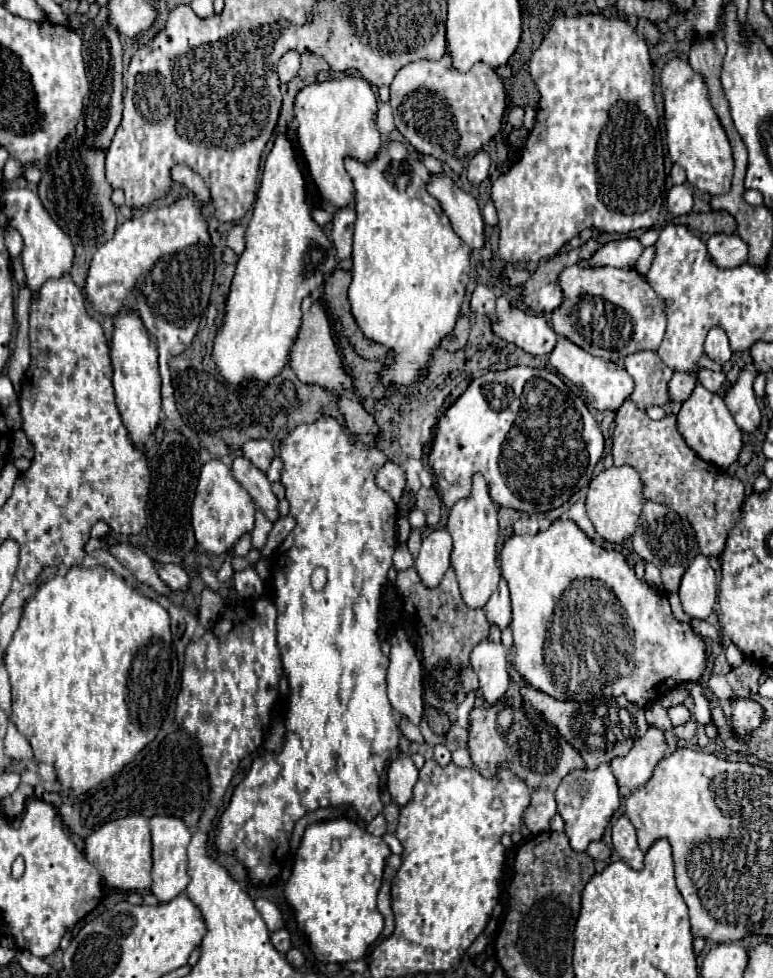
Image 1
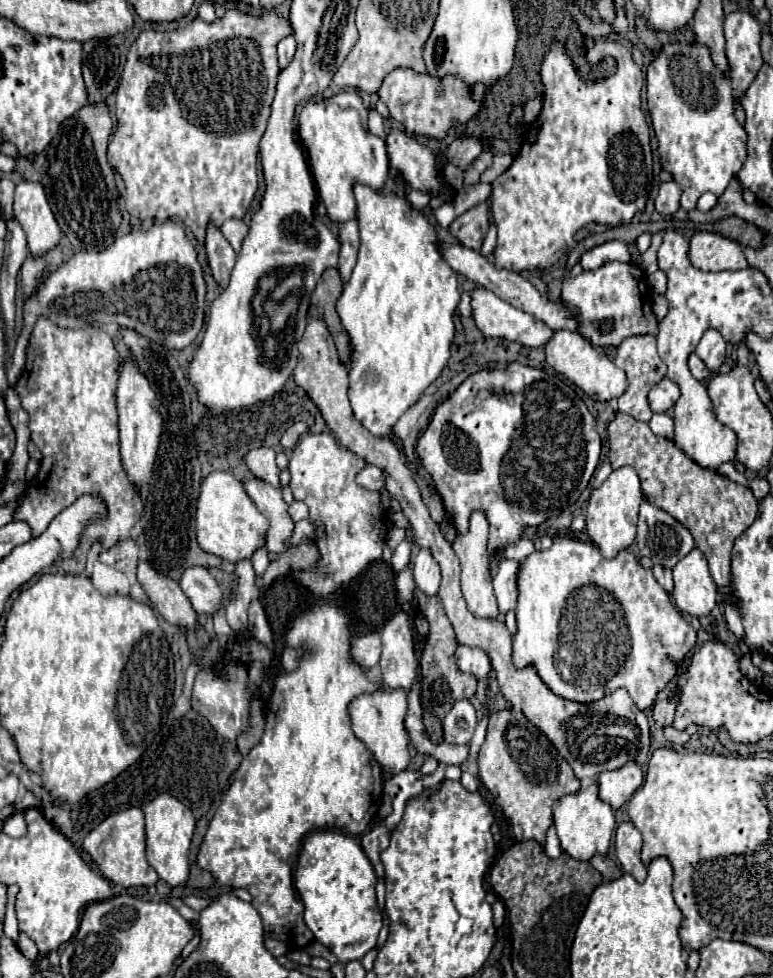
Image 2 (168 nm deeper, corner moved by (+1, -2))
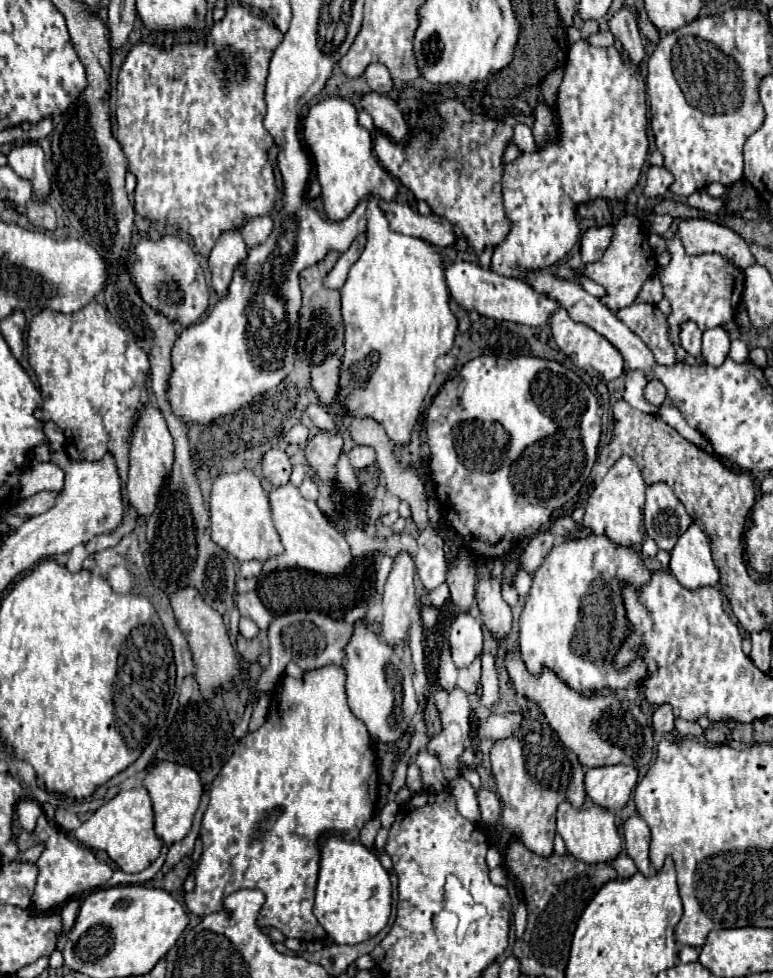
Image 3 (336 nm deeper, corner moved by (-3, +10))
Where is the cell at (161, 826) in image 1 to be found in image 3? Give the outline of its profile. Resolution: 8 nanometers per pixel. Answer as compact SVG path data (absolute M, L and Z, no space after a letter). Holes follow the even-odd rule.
M158 762L156 766L146 770L144 788L150 792L152 806L154 806L154 820L156 820L156 834L164 840L164 844L174 844L182 840L190 826L194 812L198 810L200 796L202 796L202 780L194 768L176 762Z

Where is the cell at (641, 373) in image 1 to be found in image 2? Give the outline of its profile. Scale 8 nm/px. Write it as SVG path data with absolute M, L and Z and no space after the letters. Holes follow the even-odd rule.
M632 336L632 338L626 338L618 346L614 364L626 372L628 382L630 382L628 390L618 398L618 410L634 416L636 420L648 422L652 418L652 410L648 406L648 392L650 392L650 388L654 384L658 384L666 376L666 364L662 362L662 358L656 352L656 338L654 336Z

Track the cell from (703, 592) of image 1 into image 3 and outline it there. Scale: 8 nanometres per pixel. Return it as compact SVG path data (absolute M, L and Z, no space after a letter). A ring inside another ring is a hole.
M696 524L678 538L670 556L670 572L684 588L718 586L718 568L710 554L710 542Z

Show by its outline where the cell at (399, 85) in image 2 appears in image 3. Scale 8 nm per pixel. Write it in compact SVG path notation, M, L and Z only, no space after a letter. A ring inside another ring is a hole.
M370 64L364 72L364 78L368 86L378 94L388 94L392 90L392 76L382 64Z

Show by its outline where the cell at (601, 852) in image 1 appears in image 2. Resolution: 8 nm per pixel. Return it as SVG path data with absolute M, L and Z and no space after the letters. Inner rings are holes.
M596 854L596 856L590 858L590 864L604 876L604 880L614 880L614 878L620 876L620 870L618 870L616 862L612 858L608 858L608 856L598 856Z

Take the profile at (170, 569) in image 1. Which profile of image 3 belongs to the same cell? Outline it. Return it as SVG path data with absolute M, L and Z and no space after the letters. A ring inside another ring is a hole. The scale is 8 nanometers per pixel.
M246 592L246 594L240 594L236 598L238 602L238 608L242 612L242 616L250 618L252 622L256 622L256 626L260 628L260 634L262 638L266 638L266 632L268 632L268 624L272 622L272 612L260 602L260 598L256 596L256 592Z

